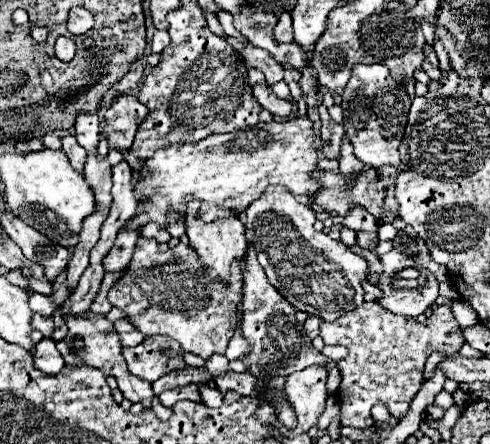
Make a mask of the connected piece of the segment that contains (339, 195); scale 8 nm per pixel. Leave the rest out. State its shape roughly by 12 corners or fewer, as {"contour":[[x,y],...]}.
{"contour":[[397,169],[351,177],[315,171],[315,201],[345,217],[355,205],[377,223],[399,217]]}

